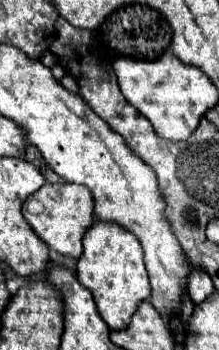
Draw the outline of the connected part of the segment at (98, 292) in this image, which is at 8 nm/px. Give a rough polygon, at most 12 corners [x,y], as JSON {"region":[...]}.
{"region":[[94,221],[76,263],[110,329],[150,295],[140,243]]}

